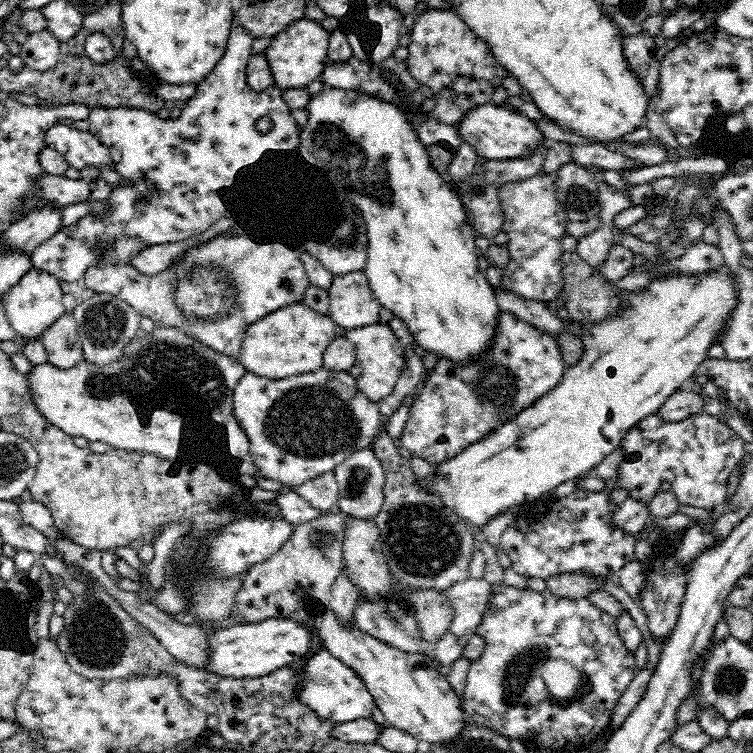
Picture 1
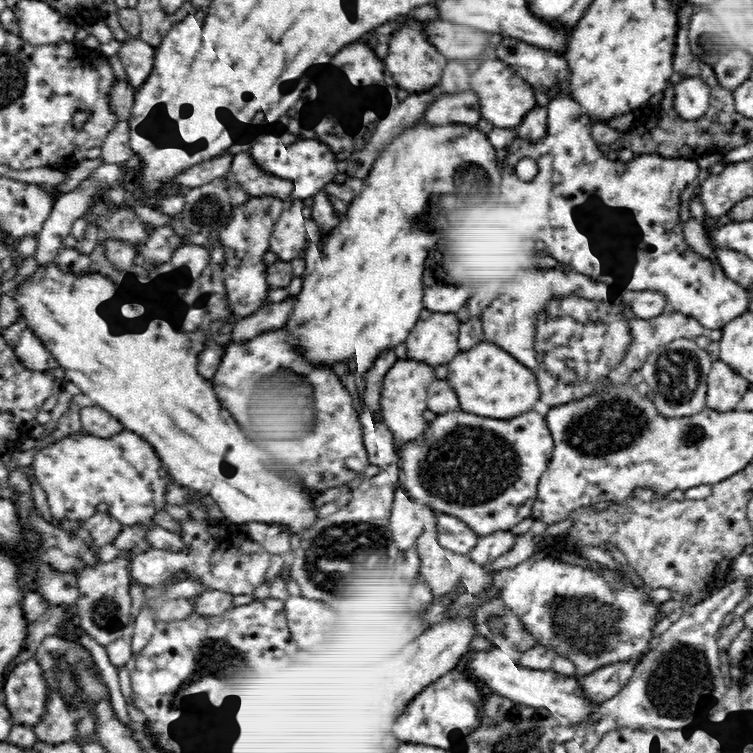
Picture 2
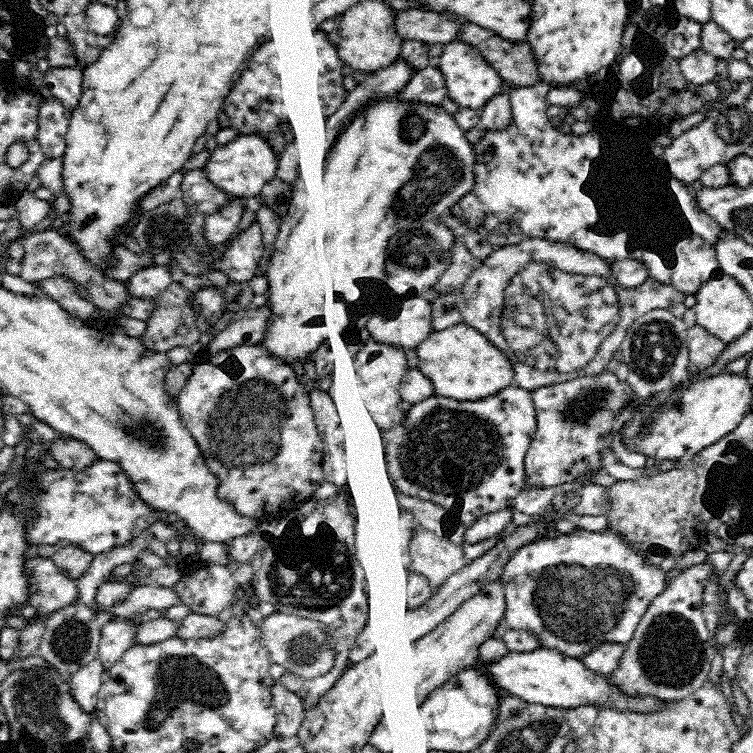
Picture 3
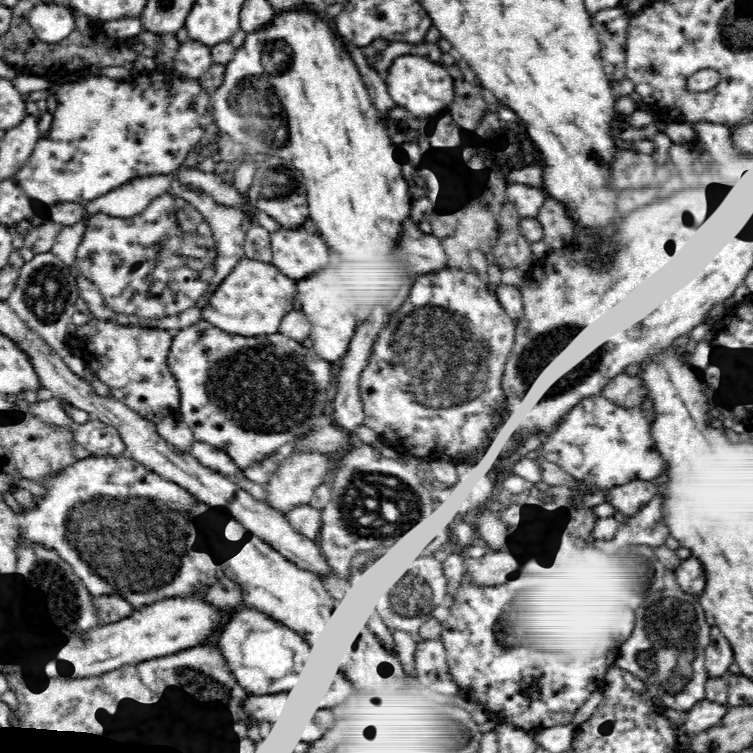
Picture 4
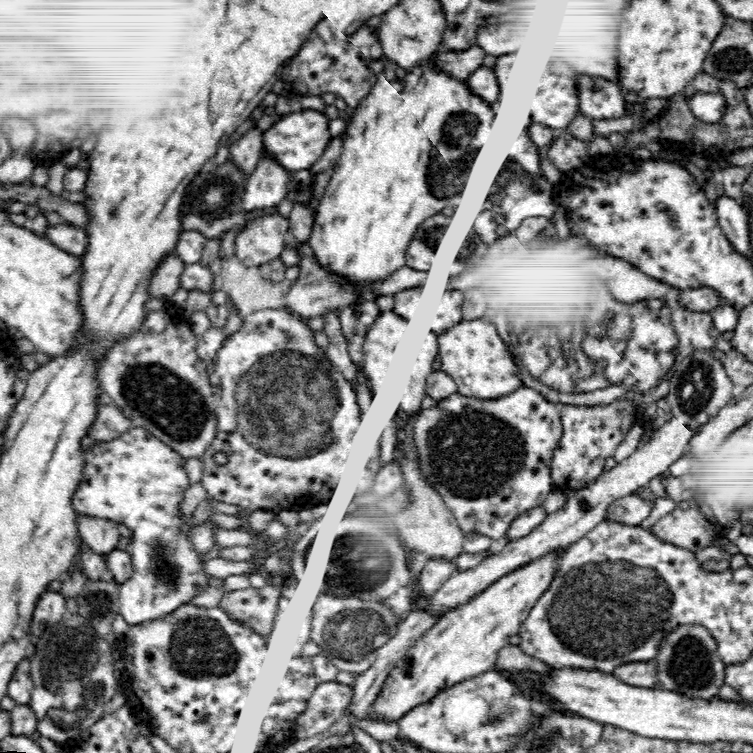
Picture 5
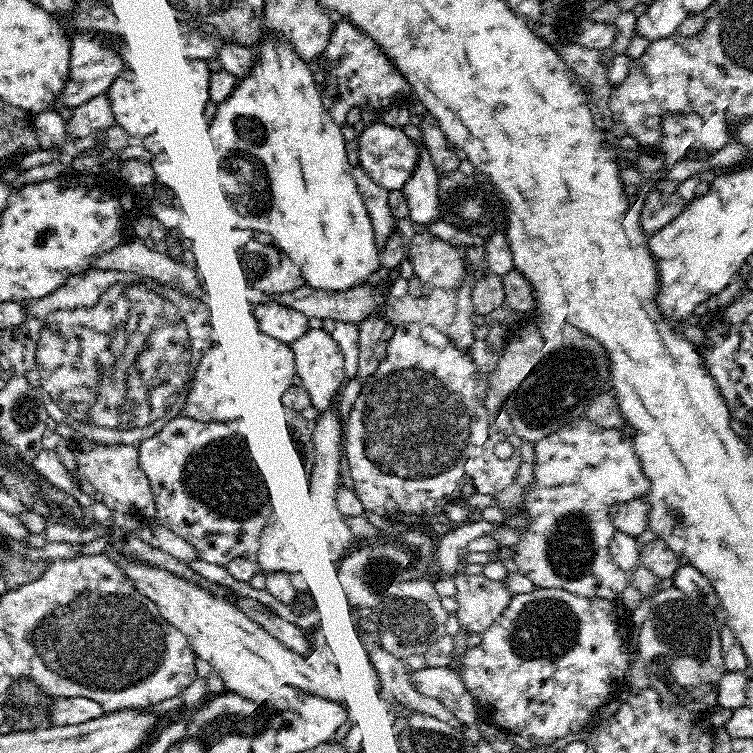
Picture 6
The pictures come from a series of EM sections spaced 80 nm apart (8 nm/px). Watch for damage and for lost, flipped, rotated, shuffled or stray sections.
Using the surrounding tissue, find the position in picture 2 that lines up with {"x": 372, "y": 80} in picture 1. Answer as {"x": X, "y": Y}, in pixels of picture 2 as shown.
{"x": 417, "y": 120}

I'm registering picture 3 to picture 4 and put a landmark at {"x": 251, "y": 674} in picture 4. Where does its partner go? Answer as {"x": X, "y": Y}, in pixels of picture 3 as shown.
{"x": 480, "y": 732}

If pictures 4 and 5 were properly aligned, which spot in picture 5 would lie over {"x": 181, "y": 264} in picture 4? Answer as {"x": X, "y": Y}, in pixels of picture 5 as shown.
{"x": 547, "y": 330}

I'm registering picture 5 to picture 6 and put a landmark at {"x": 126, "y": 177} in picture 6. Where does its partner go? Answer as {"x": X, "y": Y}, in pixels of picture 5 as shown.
{"x": 578, "y": 164}

